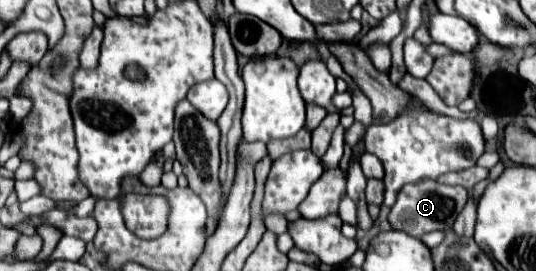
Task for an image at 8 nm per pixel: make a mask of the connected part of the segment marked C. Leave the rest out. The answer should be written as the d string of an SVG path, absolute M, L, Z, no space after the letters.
M419 181L415 185L403 187L397 203L391 207L389 223L397 231L405 231L411 237L421 237L423 233L451 227L457 215L463 211L467 199L469 199L469 193L461 185L451 187L451 185L439 185L437 181Z

